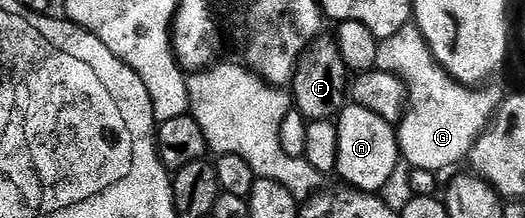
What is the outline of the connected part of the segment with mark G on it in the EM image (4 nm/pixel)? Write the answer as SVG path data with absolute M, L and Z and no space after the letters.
M410 25L399 29L389 39L380 40L377 48L376 70L389 71L397 76L405 84L407 92L407 104L409 108L405 111L405 120L397 131L397 142L401 144L401 157L410 168L431 170L436 173L443 172L444 167L453 167L460 159L464 160L469 152L473 150L477 140L485 134L495 115L495 103L493 107L493 95L489 91L472 91L472 86L458 82L453 76L445 72L444 67L438 63L429 48L420 28Z

